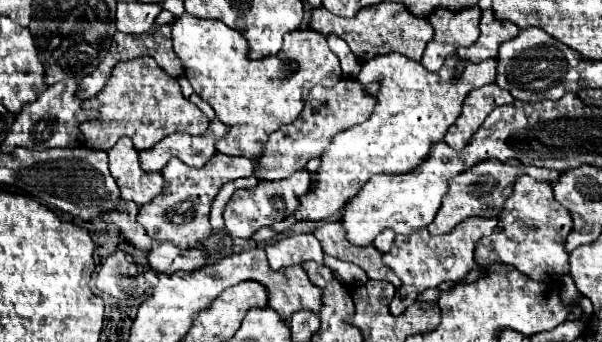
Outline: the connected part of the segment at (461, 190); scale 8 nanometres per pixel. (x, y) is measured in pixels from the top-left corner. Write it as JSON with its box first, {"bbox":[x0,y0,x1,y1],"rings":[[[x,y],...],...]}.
{"bbox":[428,159,560,235],"rings":[[[496,159],[482,161],[450,179],[448,193],[442,199],[442,207],[438,209],[434,221],[428,225],[430,235],[442,235],[442,233],[450,231],[450,229],[454,229],[454,225],[458,225],[466,217],[498,217],[502,211],[502,203],[512,195],[512,185],[518,175],[530,175],[534,179],[546,179],[546,181],[554,183],[554,179],[558,179],[560,171],[526,167],[522,163],[514,163],[514,159],[506,161],[506,163],[496,161]]]}

